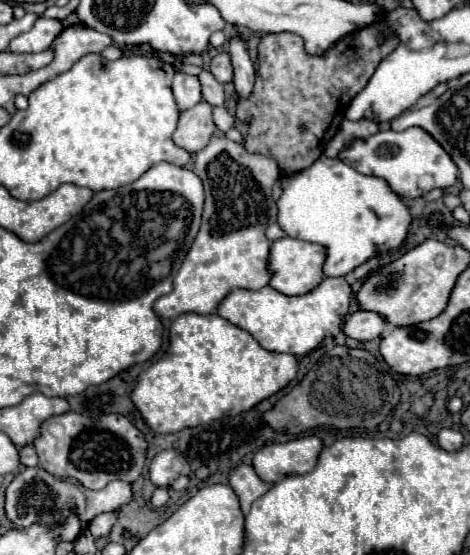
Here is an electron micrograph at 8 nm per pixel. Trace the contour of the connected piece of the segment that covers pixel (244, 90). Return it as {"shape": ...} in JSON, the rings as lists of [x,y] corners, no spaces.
{"shape":[[[233,37],[231,45],[229,45],[229,55],[233,61],[233,69],[235,69],[235,79],[233,79],[235,89],[237,89],[239,97],[247,99],[251,95],[253,83],[255,83],[255,65],[249,59],[245,41],[241,41],[239,37]]]}

